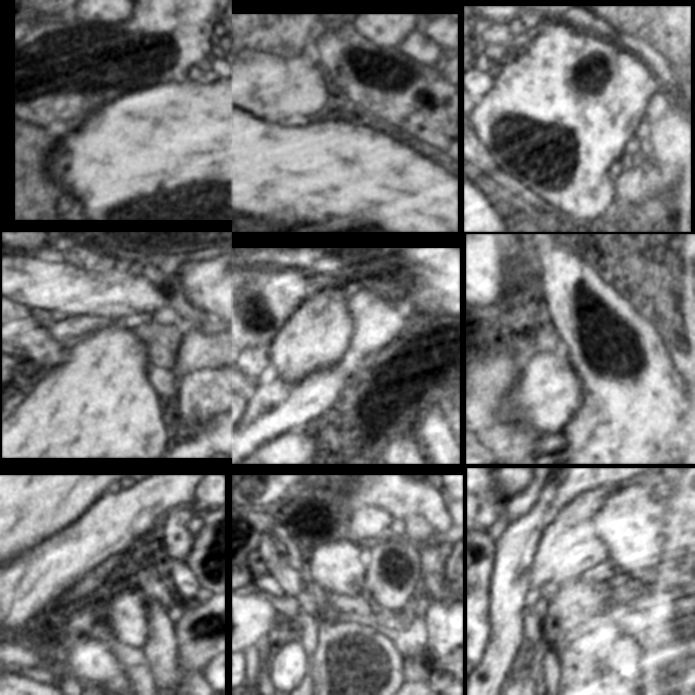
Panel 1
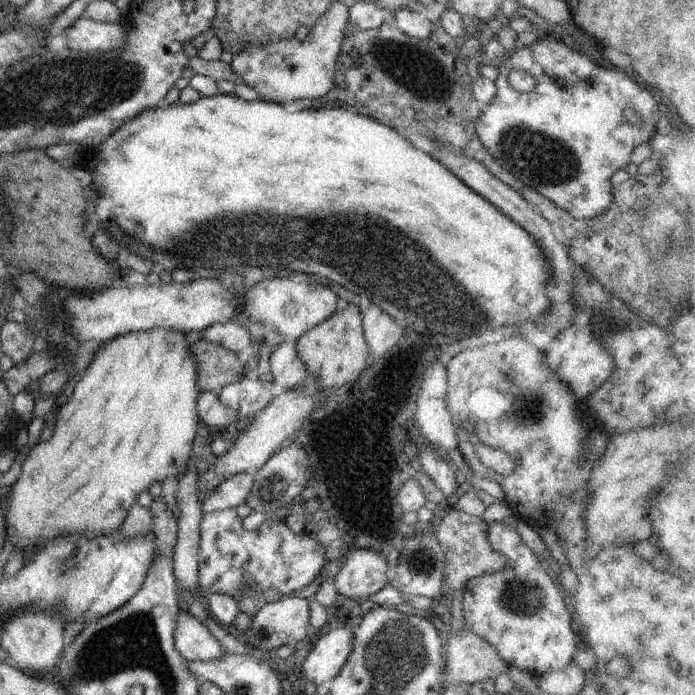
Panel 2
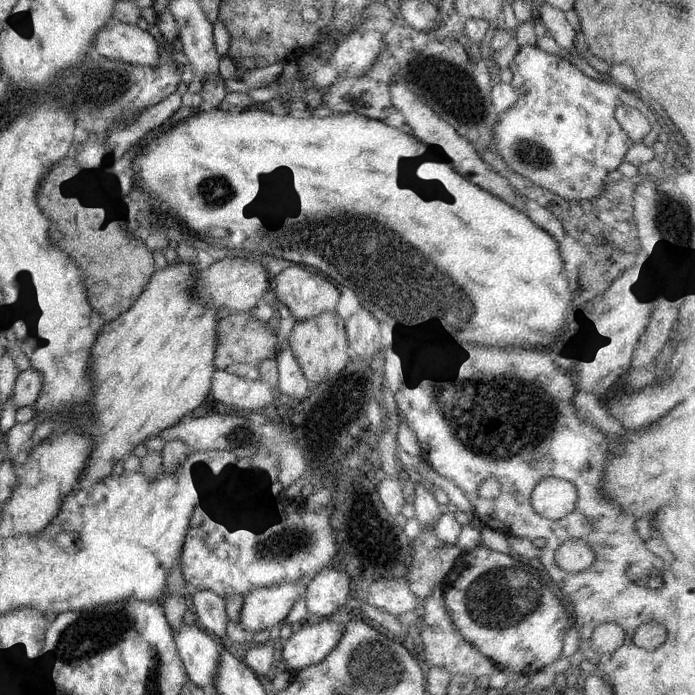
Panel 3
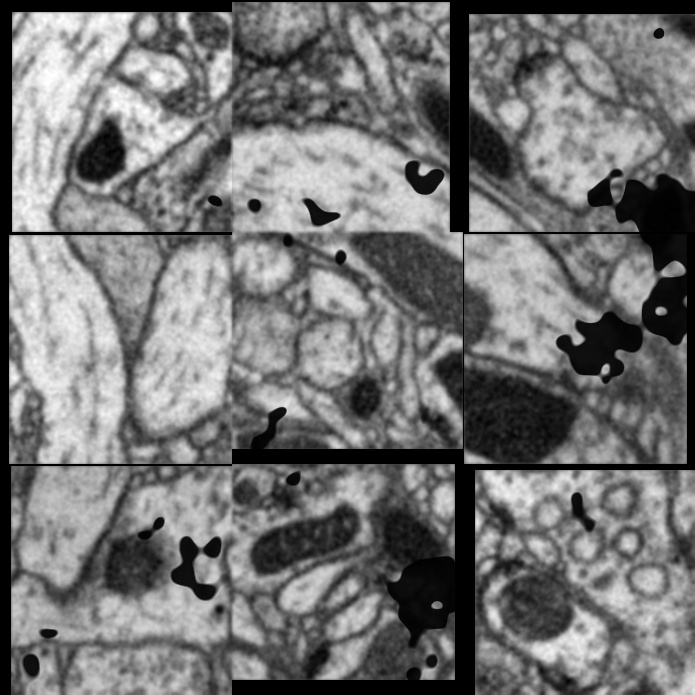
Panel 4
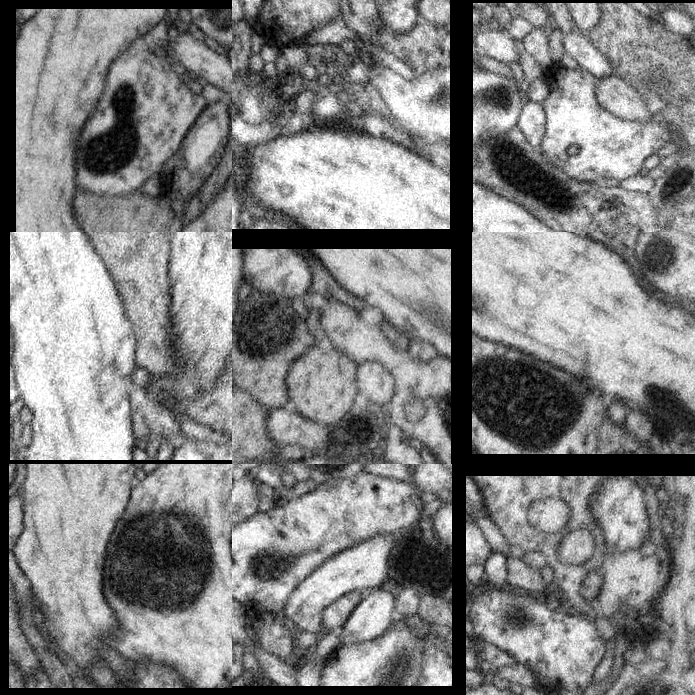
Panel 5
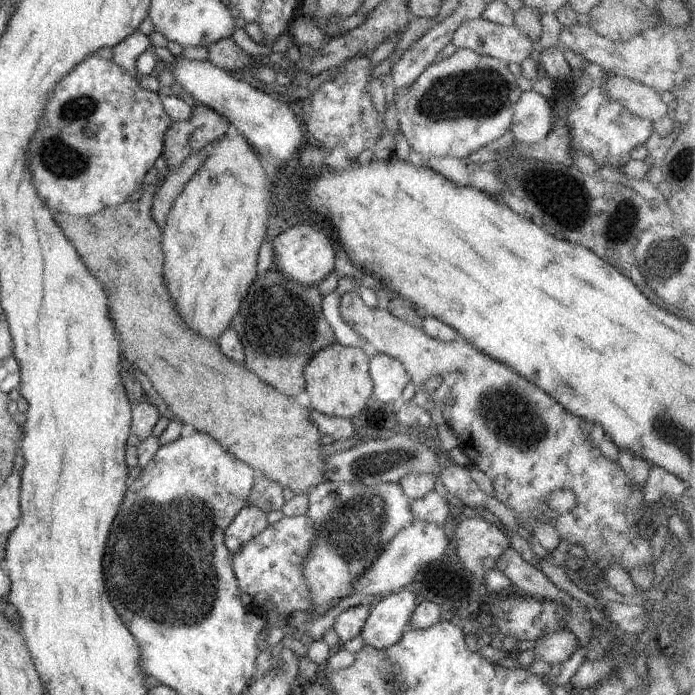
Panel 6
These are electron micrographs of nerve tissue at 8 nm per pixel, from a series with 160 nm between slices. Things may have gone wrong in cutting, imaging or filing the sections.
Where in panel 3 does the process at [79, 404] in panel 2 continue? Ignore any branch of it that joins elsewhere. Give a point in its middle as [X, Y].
[153, 359]

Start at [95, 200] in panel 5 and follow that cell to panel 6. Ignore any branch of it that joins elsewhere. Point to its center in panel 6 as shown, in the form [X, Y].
[122, 246]

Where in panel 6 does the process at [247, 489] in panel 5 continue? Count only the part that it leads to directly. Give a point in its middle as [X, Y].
[251, 520]

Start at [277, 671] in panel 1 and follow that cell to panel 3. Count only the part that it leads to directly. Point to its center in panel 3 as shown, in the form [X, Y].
[305, 649]

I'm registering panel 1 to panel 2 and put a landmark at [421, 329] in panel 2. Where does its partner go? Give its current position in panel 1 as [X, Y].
[416, 336]

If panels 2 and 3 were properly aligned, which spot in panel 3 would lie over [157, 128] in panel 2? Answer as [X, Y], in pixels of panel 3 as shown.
[159, 128]

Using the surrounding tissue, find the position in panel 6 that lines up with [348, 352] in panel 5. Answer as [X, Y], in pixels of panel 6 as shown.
[359, 342]

